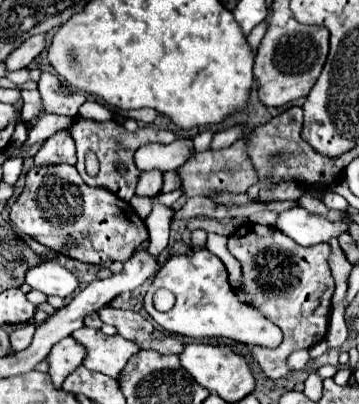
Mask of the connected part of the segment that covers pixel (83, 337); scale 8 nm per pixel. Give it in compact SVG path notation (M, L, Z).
M89 327L77 329L73 337L87 349L87 361L83 361L83 365L89 371L99 371L113 379L119 379L127 361L139 353L139 345L123 339L121 335L109 337Z

